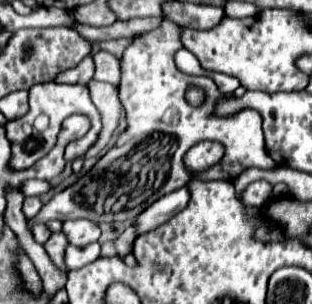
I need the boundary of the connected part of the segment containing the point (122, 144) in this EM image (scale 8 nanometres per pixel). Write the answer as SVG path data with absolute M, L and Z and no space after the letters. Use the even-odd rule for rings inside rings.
M164 19L162 25L146 35L140 35L138 39L134 39L122 59L120 59L120 71L122 71L122 77L120 77L120 85L118 85L118 91L120 91L120 101L126 109L126 121L128 121L128 129L118 137L116 145L92 167L92 171L88 171L84 177L78 179L78 183L74 183L72 187L64 189L62 193L54 195L50 203L46 203L40 213L28 221L28 227L32 223L46 223L50 219L58 219L58 221L68 221L68 219L78 219L78 217L84 217L84 219L90 219L94 223L104 223L104 221L132 221L136 219L146 207L150 207L154 201L158 201L160 197L184 187L188 181L190 181L190 173L186 171L186 165L182 161L184 153L204 141L204 139L210 139L210 141L220 141L224 147L226 147L226 153L224 153L224 159L220 163L216 163L214 167L210 167L208 171L202 173L202 179L226 179L226 181L234 181L242 171L250 169L250 167L260 167L260 169L276 169L278 163L266 153L264 149L264 135L262 135L262 117L258 115L258 111L240 111L232 117L216 117L212 111L214 111L214 103L224 97L216 83L210 79L210 77L192 77L192 75L186 75L182 73L176 63L174 63L174 53L178 49L182 49L182 41L180 41L180 35L182 35L182 27L176 25L174 21L168 21ZM188 87L200 87L204 91L204 103L194 107L186 101L186 89Z

